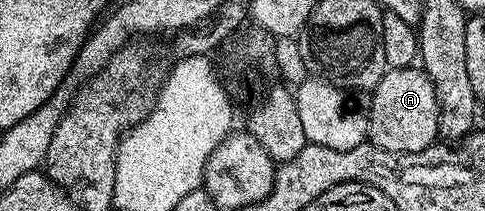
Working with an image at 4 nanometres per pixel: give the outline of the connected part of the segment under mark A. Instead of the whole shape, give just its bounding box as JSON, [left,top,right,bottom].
[367,67,441,154]

